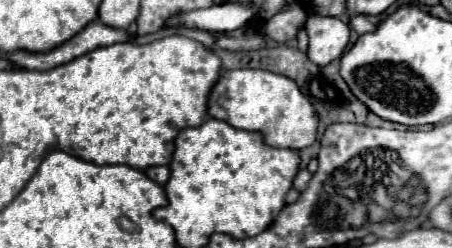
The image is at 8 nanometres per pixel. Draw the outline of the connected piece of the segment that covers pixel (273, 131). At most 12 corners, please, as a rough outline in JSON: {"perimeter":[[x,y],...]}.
{"perimeter":[[222,71],[208,115],[310,147],[318,113],[288,77]]}

